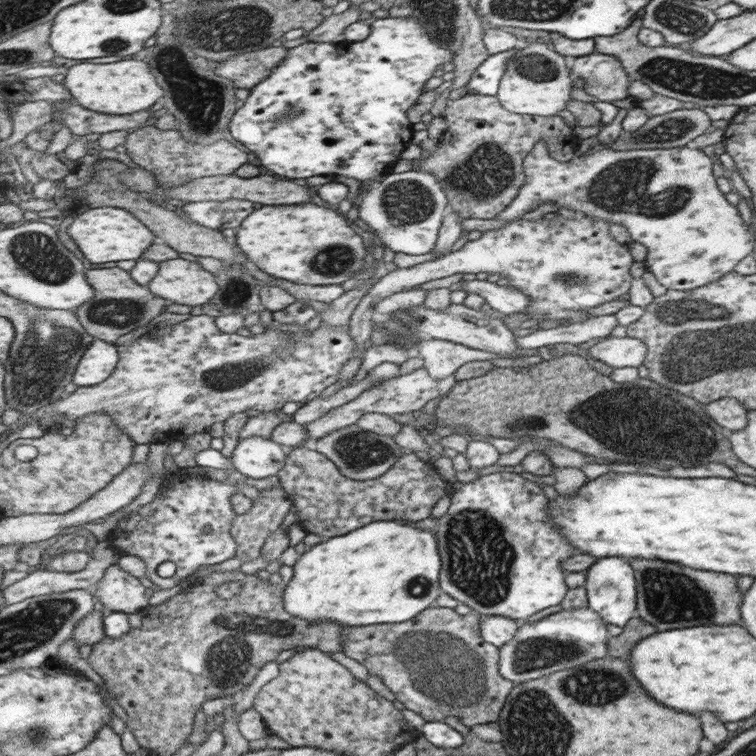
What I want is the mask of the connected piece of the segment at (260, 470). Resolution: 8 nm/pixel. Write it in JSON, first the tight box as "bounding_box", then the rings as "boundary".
{"bounding_box":[229,436,289,479],"boundary":[[[251,436],[238,439],[229,459],[233,470],[250,479],[262,479],[283,468],[289,451],[270,438]]]}

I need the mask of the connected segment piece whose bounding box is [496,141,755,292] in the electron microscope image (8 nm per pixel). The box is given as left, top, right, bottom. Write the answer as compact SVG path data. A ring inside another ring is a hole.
M537 141L532 152L523 160L524 184L520 192L496 218L502 222L515 221L527 212L535 212L537 206L552 202L558 208L569 208L586 218L620 224L625 227L630 241L638 242L647 249L643 265L657 283L668 292L687 292L733 272L734 267L755 246L751 228L741 228L743 222L737 210L729 206L723 194L715 188L711 164L711 158L692 145L649 150L613 150L605 147L585 156L579 155L569 162L559 162L548 154L543 142Z

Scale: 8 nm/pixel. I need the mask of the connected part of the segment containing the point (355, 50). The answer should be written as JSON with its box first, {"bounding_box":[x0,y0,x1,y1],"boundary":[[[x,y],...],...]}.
{"bounding_box":[228,18,453,192],"boundary":[[[378,18],[370,24],[370,34],[359,42],[347,42],[345,40],[338,43],[331,42],[311,42],[306,41],[298,46],[287,49],[287,56],[272,69],[268,77],[259,84],[249,89],[249,94],[241,107],[232,114],[228,124],[230,139],[240,142],[255,153],[255,158],[271,170],[275,176],[283,178],[307,178],[307,176],[325,176],[325,174],[337,174],[337,176],[347,176],[359,180],[360,186],[365,184],[365,192],[371,190],[379,180],[379,176],[386,176],[391,172],[391,164],[397,160],[397,152],[401,154],[403,148],[409,144],[411,138],[411,124],[407,122],[407,110],[415,104],[415,100],[423,92],[423,84],[433,76],[433,70],[439,66],[439,62],[450,62],[453,51],[437,45],[433,38],[429,37],[426,28],[415,18]]]}

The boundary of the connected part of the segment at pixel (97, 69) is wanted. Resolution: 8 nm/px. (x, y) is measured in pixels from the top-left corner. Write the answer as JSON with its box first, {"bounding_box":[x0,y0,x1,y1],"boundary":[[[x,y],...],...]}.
{"bounding_box":[63,59,164,116],"boundary":[[[121,59],[121,62],[95,64],[83,62],[68,68],[63,84],[69,88],[81,106],[113,116],[147,110],[159,100],[159,96],[164,96],[163,89],[153,78],[152,67],[141,60]]]}

